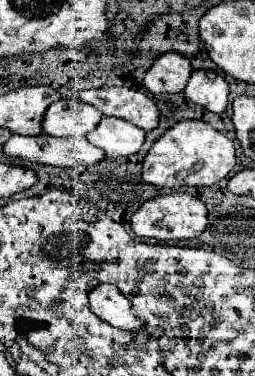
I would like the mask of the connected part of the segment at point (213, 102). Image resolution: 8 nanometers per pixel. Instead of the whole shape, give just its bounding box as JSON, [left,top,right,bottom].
[184,71,228,113]

